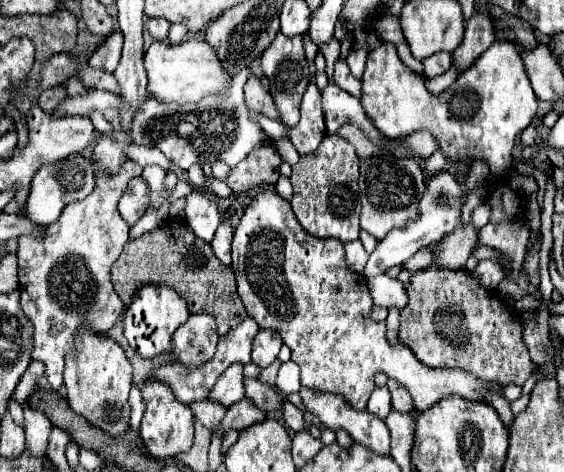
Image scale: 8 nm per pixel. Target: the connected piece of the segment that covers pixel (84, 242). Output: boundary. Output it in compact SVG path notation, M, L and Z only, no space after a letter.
M129 159L119 177L111 181L97 177L93 193L67 205L61 219L43 229L43 235L19 235L17 239L21 307L35 327L33 359L45 363L45 377L55 391L63 385L63 357L73 347L77 327L87 321L93 331L107 333L125 311L113 289L109 271L129 239L129 229L117 211L117 203L127 183L141 173L143 167Z

